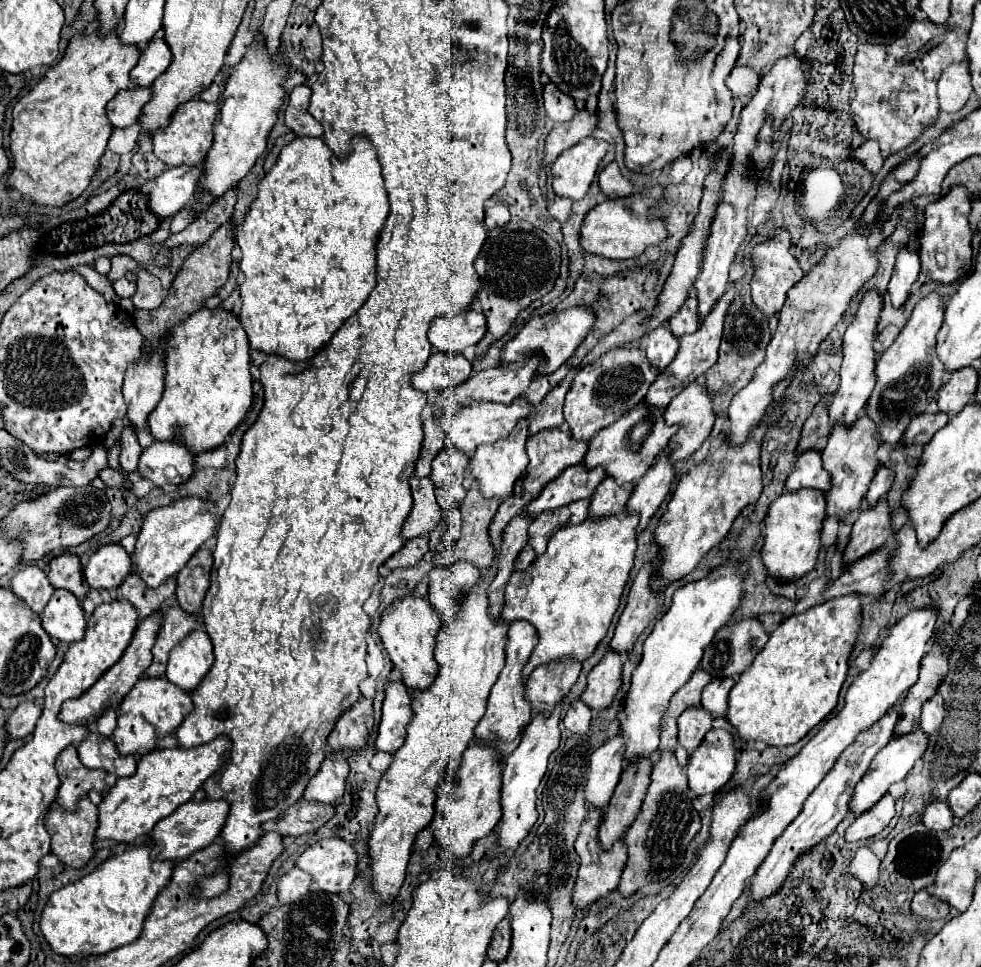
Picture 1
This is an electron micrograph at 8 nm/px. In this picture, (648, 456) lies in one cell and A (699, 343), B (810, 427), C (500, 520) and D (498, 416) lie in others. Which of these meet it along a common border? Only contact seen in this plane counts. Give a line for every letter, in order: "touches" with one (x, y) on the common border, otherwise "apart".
A: touches (652, 407)
B: apart
C: touches (585, 453)
D: apart

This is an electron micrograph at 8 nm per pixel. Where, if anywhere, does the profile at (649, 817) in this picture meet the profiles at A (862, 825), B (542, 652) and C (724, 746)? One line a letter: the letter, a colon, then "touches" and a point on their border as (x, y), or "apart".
A: apart
B: apart
C: touches (687, 782)

